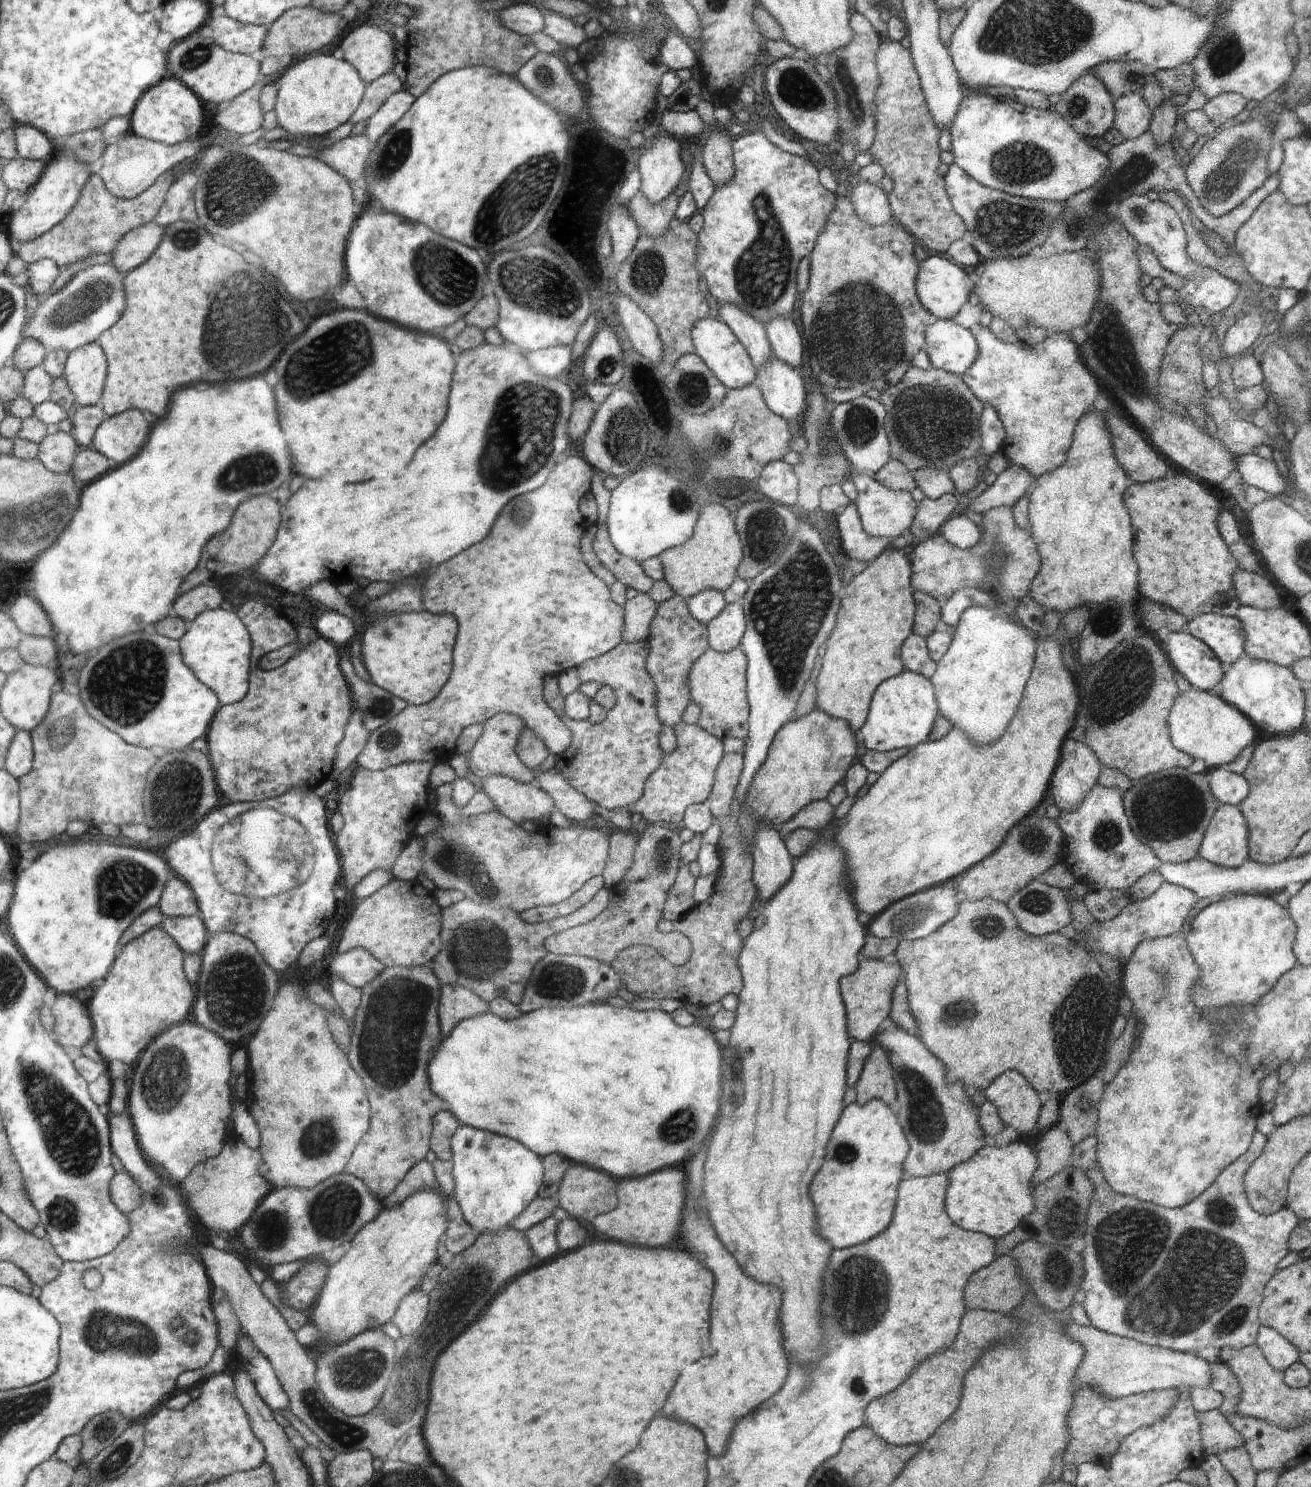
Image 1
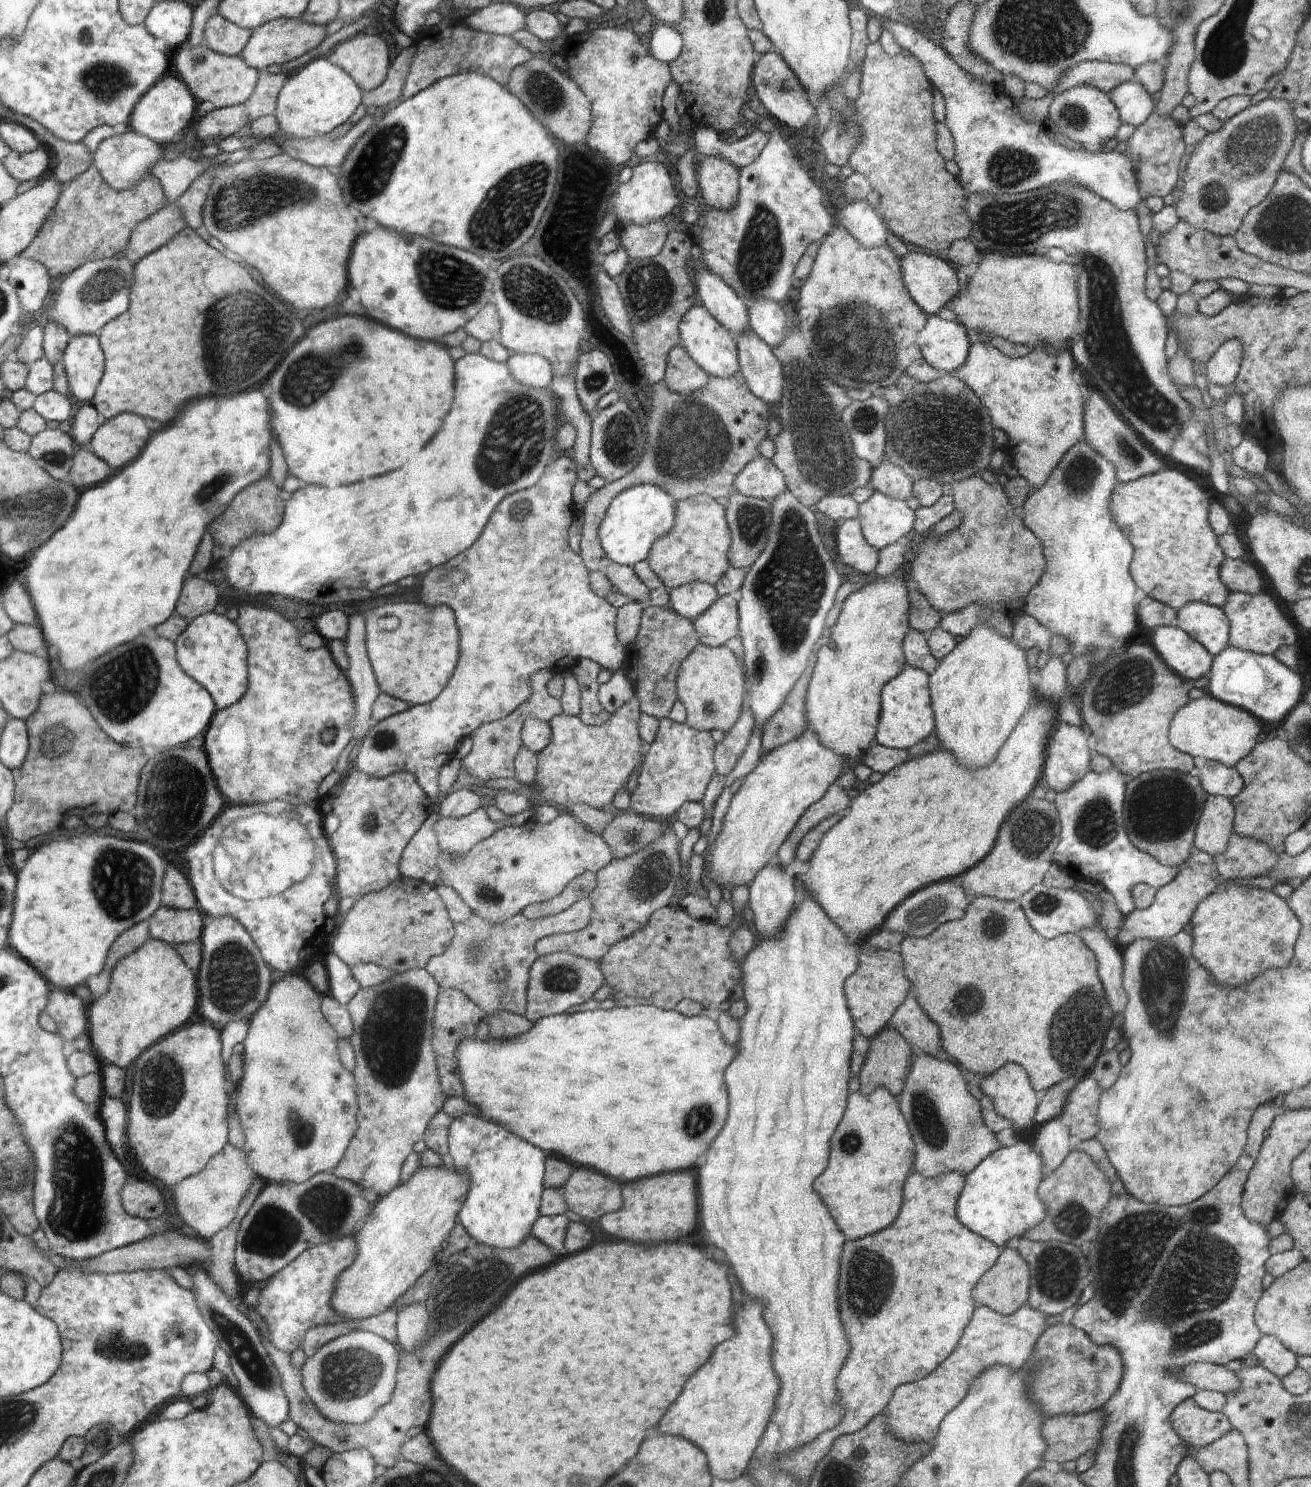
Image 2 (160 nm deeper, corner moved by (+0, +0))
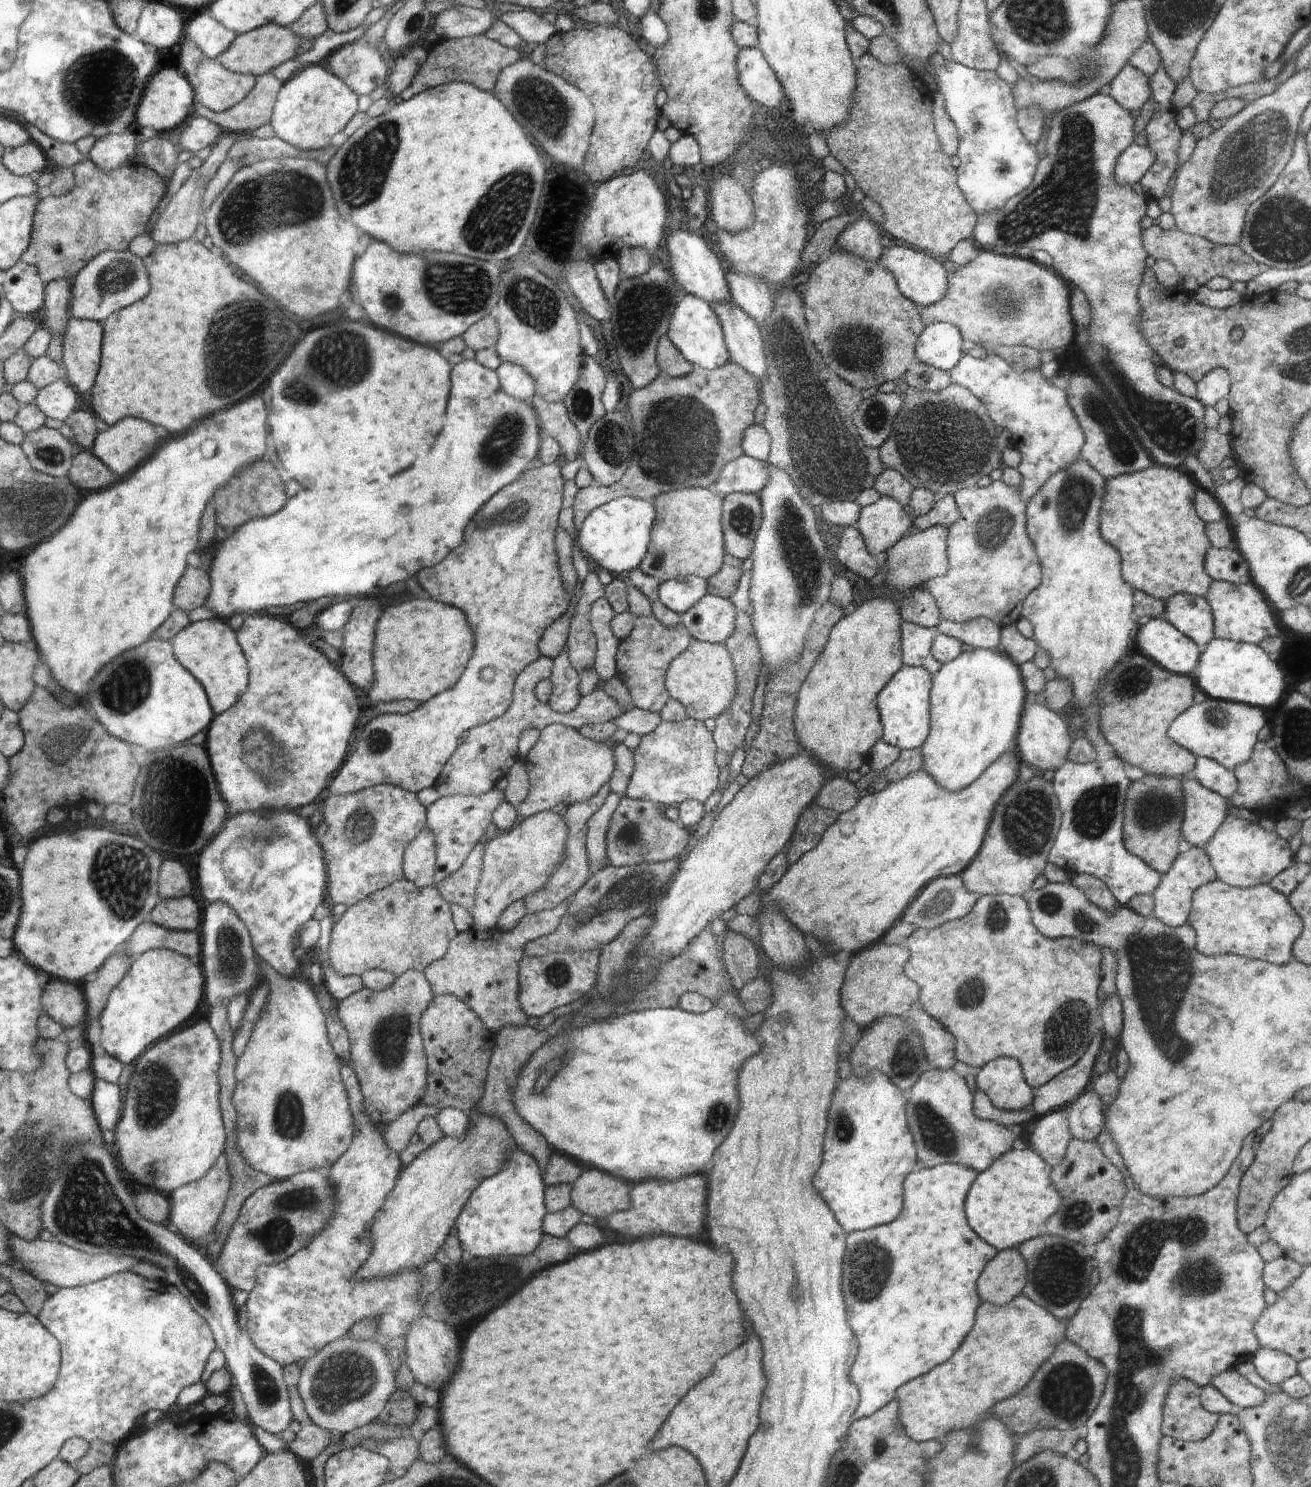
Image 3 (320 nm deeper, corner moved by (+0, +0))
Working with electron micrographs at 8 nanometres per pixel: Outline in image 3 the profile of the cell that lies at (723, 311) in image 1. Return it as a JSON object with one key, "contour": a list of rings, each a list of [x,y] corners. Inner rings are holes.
{"contour":[[[672,229],[665,240],[664,260],[682,292],[702,297],[709,305],[730,299],[728,283],[725,279],[725,270],[720,261],[710,250],[709,240],[702,234],[694,231]]]}

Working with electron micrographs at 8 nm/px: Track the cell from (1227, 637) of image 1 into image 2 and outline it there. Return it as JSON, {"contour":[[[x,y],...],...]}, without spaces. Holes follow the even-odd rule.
{"contour":[[[1192,601],[1177,611],[1171,624],[1187,632],[1210,656],[1215,657],[1230,645],[1228,617],[1220,607]]]}

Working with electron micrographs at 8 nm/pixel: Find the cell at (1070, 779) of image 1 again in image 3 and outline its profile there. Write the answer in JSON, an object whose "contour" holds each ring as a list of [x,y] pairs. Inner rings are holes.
{"contour":[[[1028,701],[1028,712],[1022,714],[1022,726],[1017,740],[1019,756],[1030,766],[1038,768],[1038,772],[1045,772],[1048,768],[1056,770],[1066,759],[1071,740],[1068,724],[1057,715],[1055,710],[1036,701]]]}

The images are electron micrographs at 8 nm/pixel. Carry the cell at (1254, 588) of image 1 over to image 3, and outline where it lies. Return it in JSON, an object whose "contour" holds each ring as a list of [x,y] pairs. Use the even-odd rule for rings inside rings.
{"contour":[[[1210,547],[1204,557],[1204,570],[1212,580],[1244,584],[1251,580],[1248,563],[1236,549]]]}

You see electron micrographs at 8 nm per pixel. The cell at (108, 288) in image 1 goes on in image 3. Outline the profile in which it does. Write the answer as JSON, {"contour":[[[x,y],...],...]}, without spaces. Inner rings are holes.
{"contour":[[[129,248],[126,251],[102,251],[72,281],[74,317],[104,321],[116,311],[138,303],[151,291],[151,281],[143,259]]]}

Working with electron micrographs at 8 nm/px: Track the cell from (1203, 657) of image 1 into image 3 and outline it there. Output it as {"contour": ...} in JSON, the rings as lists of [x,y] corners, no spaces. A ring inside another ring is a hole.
{"contour":[[[1154,617],[1138,626],[1136,640],[1138,648],[1167,671],[1194,675],[1201,651],[1193,640],[1176,630],[1165,618]]]}

